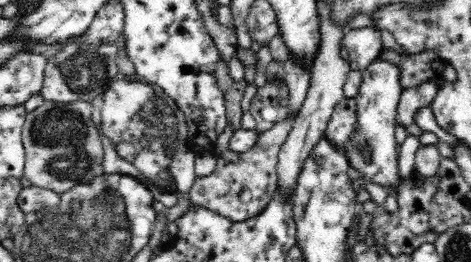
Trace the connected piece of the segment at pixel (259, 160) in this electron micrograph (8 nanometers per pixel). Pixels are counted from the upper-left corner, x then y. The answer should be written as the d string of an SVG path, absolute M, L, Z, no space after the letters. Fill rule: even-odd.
M293 112L287 119L260 133L251 150L242 153L227 150L217 157L215 170L209 176L196 178L189 194L190 202L213 210L233 222L244 222L263 212L273 192L277 190L278 154L292 129L296 116L297 112Z

